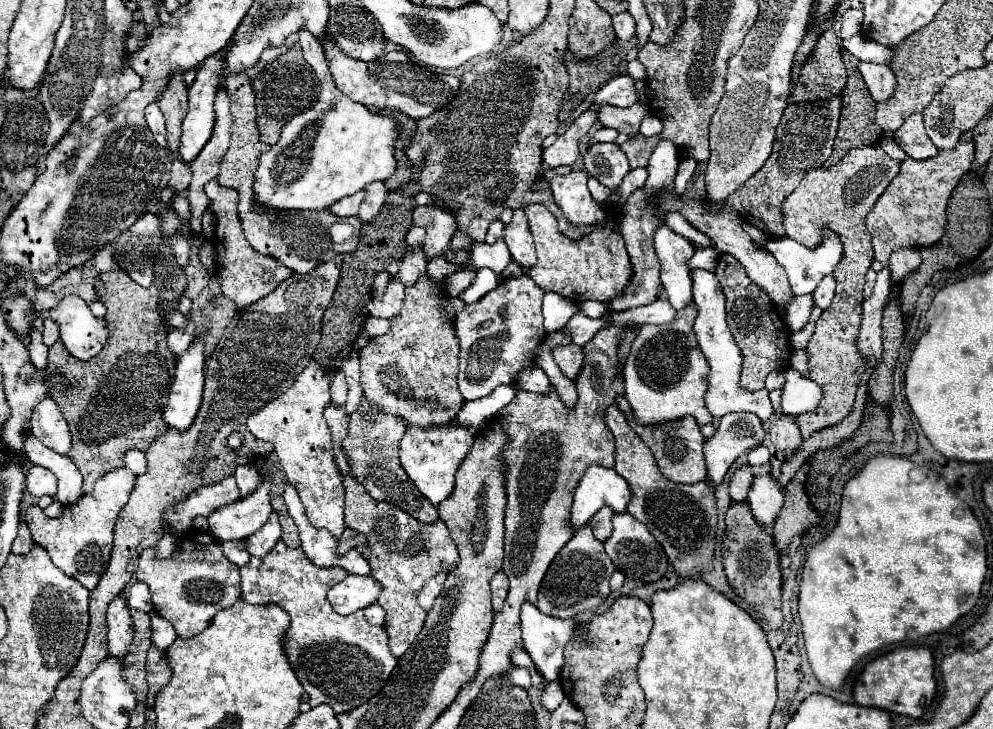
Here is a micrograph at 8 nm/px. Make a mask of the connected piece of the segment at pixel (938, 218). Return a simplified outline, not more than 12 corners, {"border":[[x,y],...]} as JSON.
{"border":[[973,136],[907,158],[865,224],[875,260],[933,246]]}

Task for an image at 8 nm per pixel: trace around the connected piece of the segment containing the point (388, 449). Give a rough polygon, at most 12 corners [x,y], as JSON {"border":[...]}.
{"border":[[363,398],[343,450],[371,498],[421,522],[437,508],[399,464],[405,422]]}

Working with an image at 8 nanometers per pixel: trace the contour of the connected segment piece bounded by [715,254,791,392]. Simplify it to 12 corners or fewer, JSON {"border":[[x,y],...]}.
{"border":[[731,254],[715,276],[743,354],[741,386],[789,368],[789,328]]}

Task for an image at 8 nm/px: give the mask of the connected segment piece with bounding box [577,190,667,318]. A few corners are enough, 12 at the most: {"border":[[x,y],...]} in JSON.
{"border":[[643,190],[629,196],[621,234],[633,278],[611,304],[579,302],[589,318],[629,310],[659,296],[653,232],[659,216]]}

